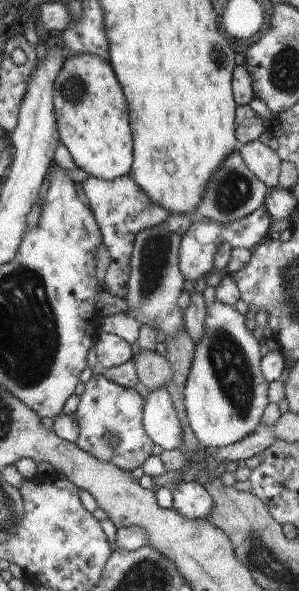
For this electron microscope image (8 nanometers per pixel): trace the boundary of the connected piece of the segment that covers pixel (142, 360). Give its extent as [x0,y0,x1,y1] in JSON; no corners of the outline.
[131,350,171,391]

